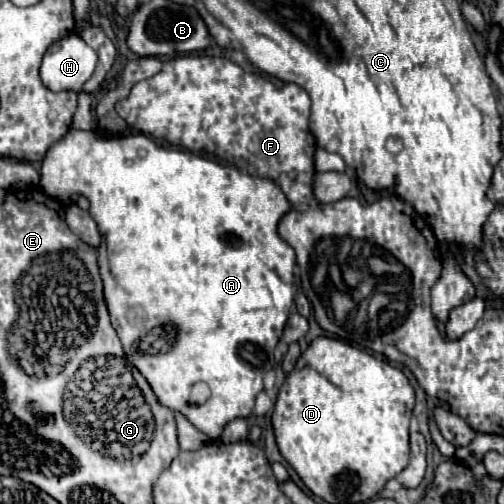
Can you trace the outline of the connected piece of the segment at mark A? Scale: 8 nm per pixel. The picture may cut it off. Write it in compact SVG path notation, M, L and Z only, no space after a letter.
M71 128L51 150L47 152L41 166L41 190L63 202L69 200L71 194L83 194L89 202L89 214L99 226L101 238L105 240L107 255L99 255L98 266L103 280L103 293L111 324L123 344L127 360L143 374L143 378L153 388L161 406L181 412L197 430L207 434L209 438L219 438L221 430L227 422L235 418L247 418L253 412L255 396L263 390L263 376L275 368L273 350L281 338L283 326L293 308L293 266L295 252L289 244L285 244L277 234L277 224L285 212L289 212L289 202L281 188L267 180L239 172L233 166L221 166L213 160L195 156L187 150L169 150L157 146L145 134L129 134L127 138L101 138L95 132L75 130Z

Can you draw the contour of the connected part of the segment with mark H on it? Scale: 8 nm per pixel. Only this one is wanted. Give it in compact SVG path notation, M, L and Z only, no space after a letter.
M77 34L53 42L41 62L41 82L51 92L79 92L91 78L97 64L97 54Z

